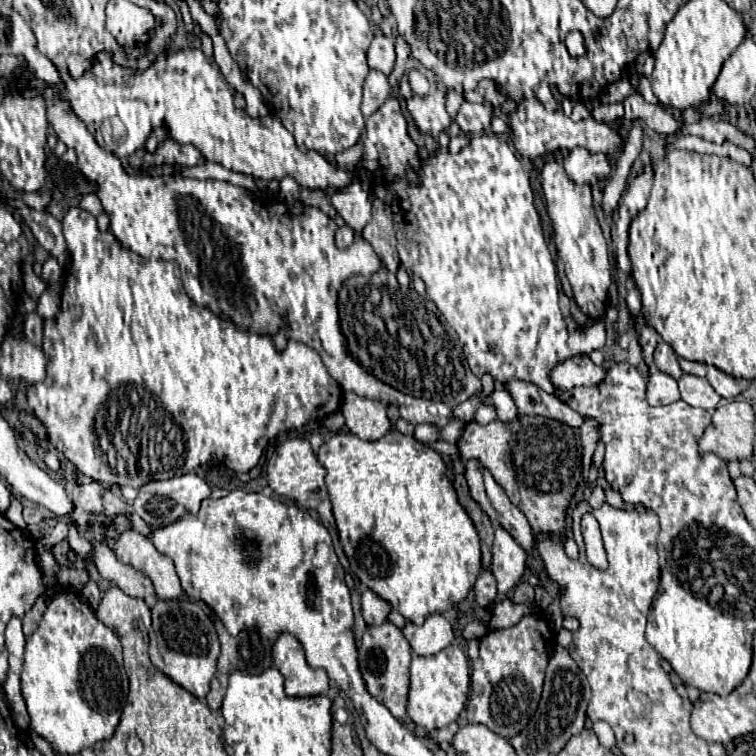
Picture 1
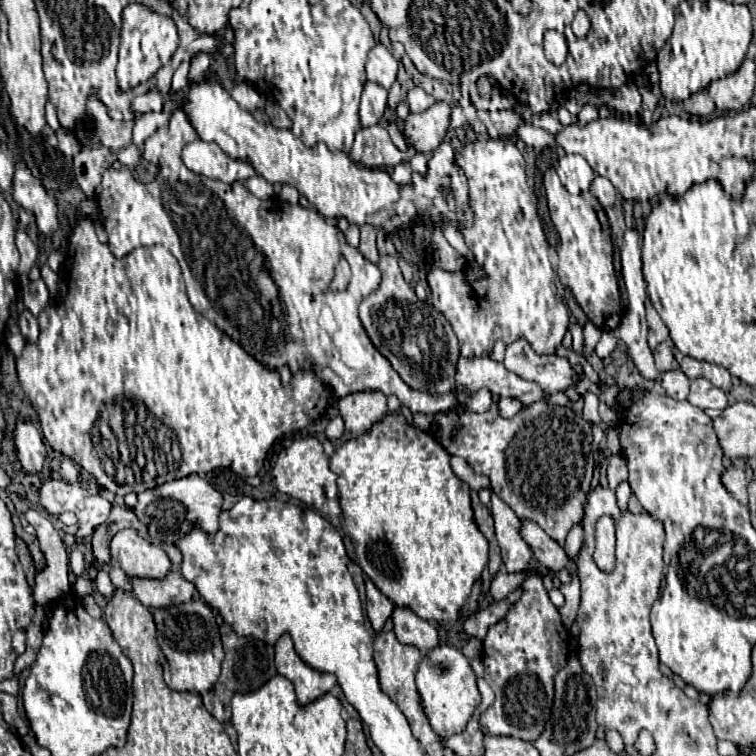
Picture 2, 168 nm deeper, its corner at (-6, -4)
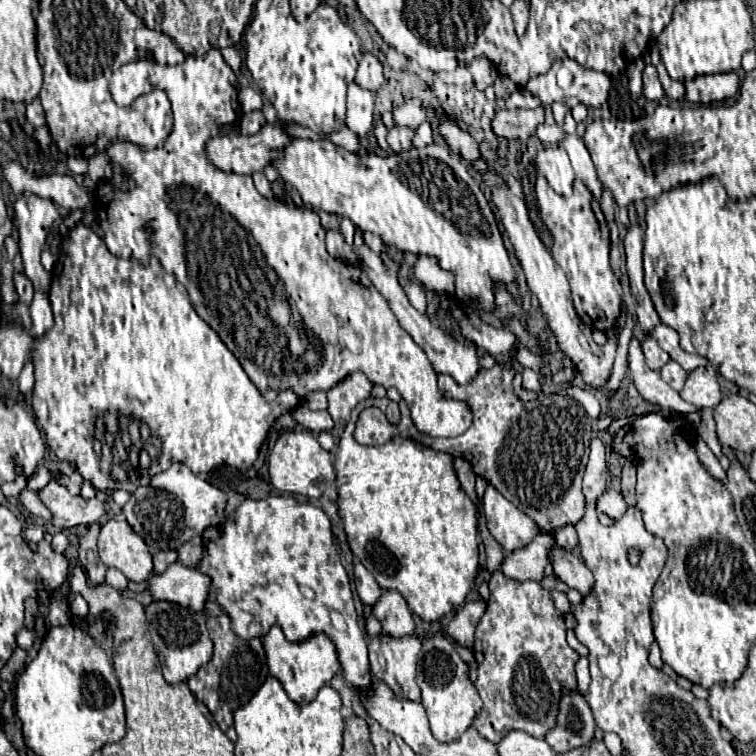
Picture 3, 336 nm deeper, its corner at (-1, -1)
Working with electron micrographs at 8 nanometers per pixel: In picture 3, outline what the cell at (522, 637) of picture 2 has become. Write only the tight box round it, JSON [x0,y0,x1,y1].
[473,570,579,742]

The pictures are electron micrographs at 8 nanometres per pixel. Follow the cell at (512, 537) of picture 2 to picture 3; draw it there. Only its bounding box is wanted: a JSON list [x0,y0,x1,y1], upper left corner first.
[483,486,537,554]

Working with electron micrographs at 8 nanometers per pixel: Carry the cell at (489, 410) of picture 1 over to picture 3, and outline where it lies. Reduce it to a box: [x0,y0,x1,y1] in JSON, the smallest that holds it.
[523,368,543,392]

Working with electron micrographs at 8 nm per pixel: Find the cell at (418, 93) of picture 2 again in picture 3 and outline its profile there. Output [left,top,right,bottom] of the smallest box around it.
[393,100,427,128]

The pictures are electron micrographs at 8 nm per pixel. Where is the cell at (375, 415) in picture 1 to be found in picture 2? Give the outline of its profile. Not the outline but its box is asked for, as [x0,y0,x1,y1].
[338,391,388,435]

